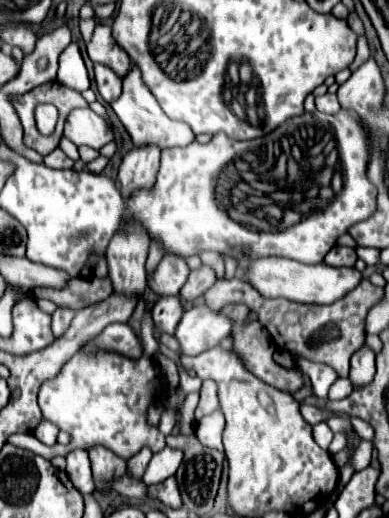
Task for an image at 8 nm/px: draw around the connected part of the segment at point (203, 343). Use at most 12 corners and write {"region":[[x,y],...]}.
{"region":[[206,305],[182,315],[180,355],[200,355],[226,339],[232,321]]}

